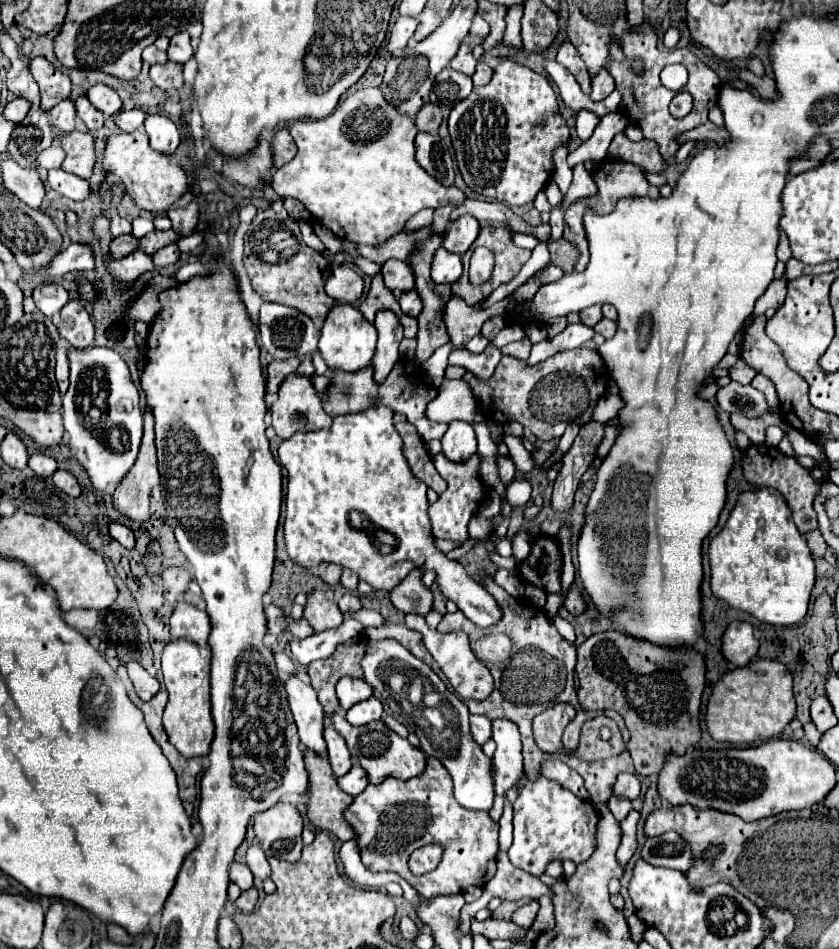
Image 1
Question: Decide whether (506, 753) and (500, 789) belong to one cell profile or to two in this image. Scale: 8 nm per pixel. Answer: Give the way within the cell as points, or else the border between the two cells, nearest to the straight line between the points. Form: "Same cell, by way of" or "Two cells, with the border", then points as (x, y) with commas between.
Same cell, by way of (510, 781)

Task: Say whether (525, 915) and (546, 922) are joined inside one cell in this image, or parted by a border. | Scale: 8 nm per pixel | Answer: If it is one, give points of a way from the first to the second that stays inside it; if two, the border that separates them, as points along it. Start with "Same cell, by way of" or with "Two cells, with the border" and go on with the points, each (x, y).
Two cells, with the border (531, 929), (540, 908), (538, 901)

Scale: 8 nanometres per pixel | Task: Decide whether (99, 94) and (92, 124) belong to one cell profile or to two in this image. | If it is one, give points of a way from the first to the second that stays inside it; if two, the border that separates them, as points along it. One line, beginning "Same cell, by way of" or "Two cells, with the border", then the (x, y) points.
Two cells, with the border (86, 95), (87, 98), (91, 101), (91, 104), (93, 104), (93, 106), (95, 106), (97, 110), (100, 110), (106, 117)

